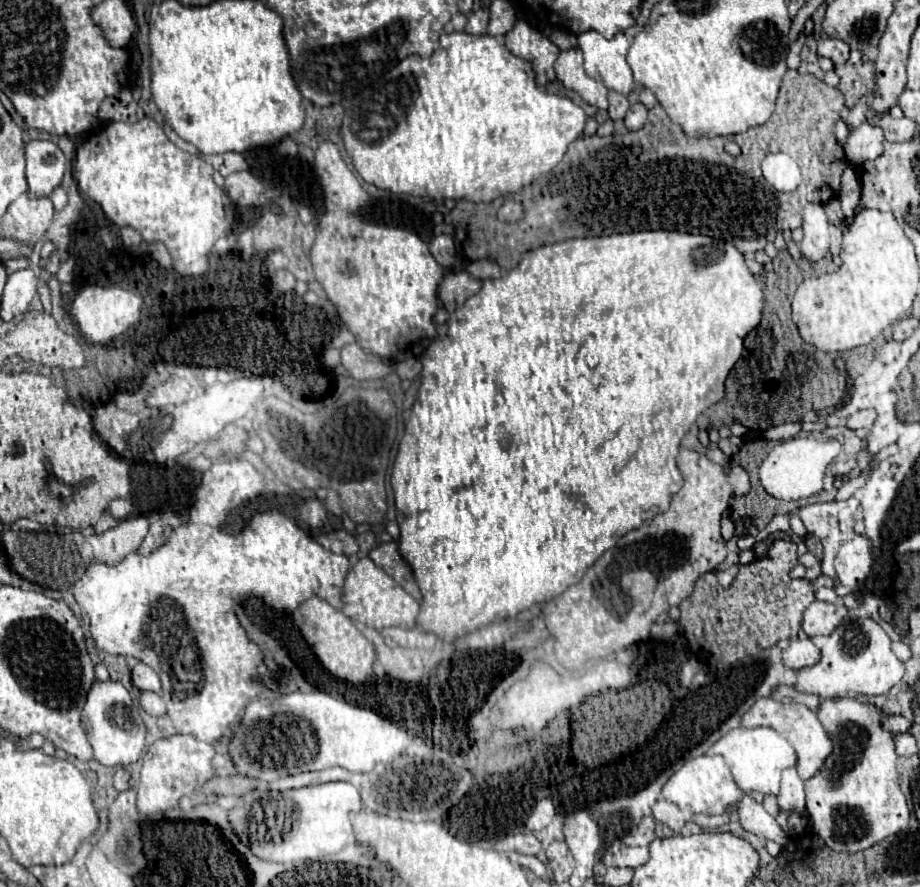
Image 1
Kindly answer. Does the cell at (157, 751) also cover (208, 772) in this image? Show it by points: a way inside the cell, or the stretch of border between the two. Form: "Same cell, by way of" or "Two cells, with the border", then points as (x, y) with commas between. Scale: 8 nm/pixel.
Same cell, by way of (159, 751)

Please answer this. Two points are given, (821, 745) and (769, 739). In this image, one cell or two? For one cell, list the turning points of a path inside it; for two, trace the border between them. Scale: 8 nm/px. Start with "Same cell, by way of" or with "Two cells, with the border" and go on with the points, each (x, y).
Two cells, with the border (745, 727), (768, 727), (776, 730), (780, 736), (783, 736), (790, 743), (790, 746), (792, 746), (793, 751), (796, 753), (797, 762), (795, 767)

